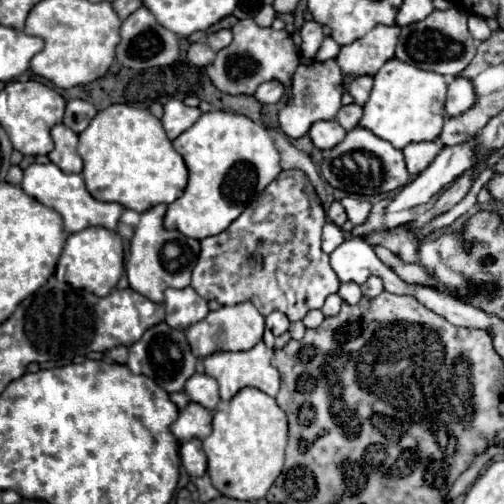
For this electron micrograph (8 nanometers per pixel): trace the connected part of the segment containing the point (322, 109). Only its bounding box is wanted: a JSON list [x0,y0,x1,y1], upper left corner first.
[279,60,345,138]

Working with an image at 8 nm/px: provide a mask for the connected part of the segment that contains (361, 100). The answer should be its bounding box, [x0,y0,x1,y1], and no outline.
[347,76,373,106]

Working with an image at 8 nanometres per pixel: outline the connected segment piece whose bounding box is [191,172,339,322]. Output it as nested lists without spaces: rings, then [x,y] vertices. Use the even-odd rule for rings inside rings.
[[[281,172],[255,202],[251,202],[243,214],[215,238],[201,240],[201,254],[193,268],[191,288],[197,290],[205,300],[217,300],[219,304],[241,304],[253,302],[261,316],[269,316],[273,310],[281,310],[291,322],[303,320],[313,308],[321,308],[329,294],[339,290],[339,278],[329,264],[329,256],[321,250],[321,226],[317,214],[317,234],[315,220],[311,216],[311,202],[305,194],[305,182]]]

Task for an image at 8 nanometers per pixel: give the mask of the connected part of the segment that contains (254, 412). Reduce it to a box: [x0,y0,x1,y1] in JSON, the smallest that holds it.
[203,388,287,502]

